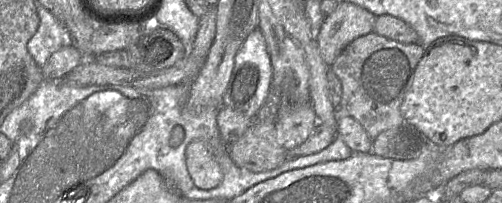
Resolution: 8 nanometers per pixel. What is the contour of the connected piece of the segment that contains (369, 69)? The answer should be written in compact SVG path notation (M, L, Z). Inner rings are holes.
M375 32L353 40L330 66L342 85L338 112L357 120L372 140L385 130L404 127L400 106L424 52L419 43L398 42Z

